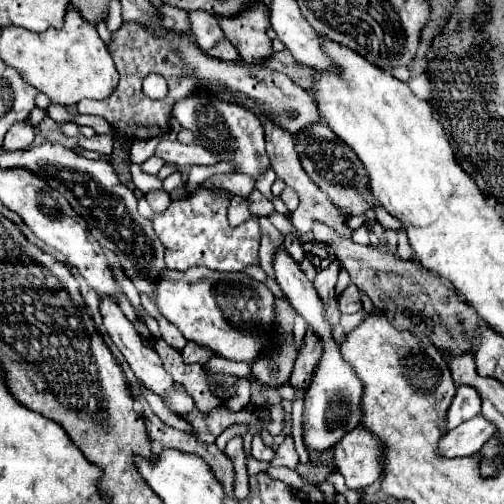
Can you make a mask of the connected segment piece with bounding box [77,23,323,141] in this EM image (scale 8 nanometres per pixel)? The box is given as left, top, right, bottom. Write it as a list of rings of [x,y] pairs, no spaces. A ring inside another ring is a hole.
[[[123,23],[121,29],[113,33],[113,43],[109,45],[109,51],[121,75],[117,91],[113,91],[103,101],[81,101],[77,105],[77,111],[103,117],[117,133],[125,133],[133,141],[151,139],[155,135],[169,131],[171,103],[175,103],[175,99],[183,99],[191,95],[191,91],[197,91],[199,87],[207,87],[211,95],[223,101],[239,103],[249,111],[253,111],[255,115],[259,115],[259,111],[267,111],[267,115],[271,115],[271,119],[275,119],[279,127],[291,131],[291,135],[297,135],[323,121],[315,97],[309,91],[295,85],[283,73],[271,71],[265,65],[255,67],[247,63],[227,63],[227,61],[211,59],[195,43],[183,39],[173,31],[171,31],[171,39],[159,39],[151,35],[147,27],[139,27],[137,23]],[[151,73],[157,73],[167,81],[169,93],[161,101],[153,101],[143,95],[141,83]]]

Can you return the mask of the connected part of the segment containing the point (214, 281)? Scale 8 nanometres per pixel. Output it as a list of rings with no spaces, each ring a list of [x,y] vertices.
[[[193,267],[191,271],[179,273],[179,271],[165,271],[157,283],[155,283],[155,303],[161,315],[171,321],[187,341],[193,341],[205,349],[211,349],[215,355],[231,359],[231,361],[243,361],[251,365],[261,353],[263,353],[263,341],[259,333],[273,333],[277,329],[275,319],[275,297],[271,289],[255,281],[253,277],[245,273],[219,273],[219,271],[207,271],[207,267]]]

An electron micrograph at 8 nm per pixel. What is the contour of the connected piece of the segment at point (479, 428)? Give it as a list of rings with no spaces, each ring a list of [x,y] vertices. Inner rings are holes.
[[[483,415],[451,429],[439,443],[439,453],[443,457],[469,457],[477,455],[481,447],[497,433],[495,425]]]

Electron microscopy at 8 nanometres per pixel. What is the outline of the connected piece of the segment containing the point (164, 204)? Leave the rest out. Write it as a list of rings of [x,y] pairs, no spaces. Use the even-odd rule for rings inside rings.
[[[151,191],[151,193],[145,195],[145,199],[149,201],[153,213],[161,213],[161,211],[165,211],[165,209],[169,207],[169,203],[171,203],[169,193],[165,193],[165,191]]]

